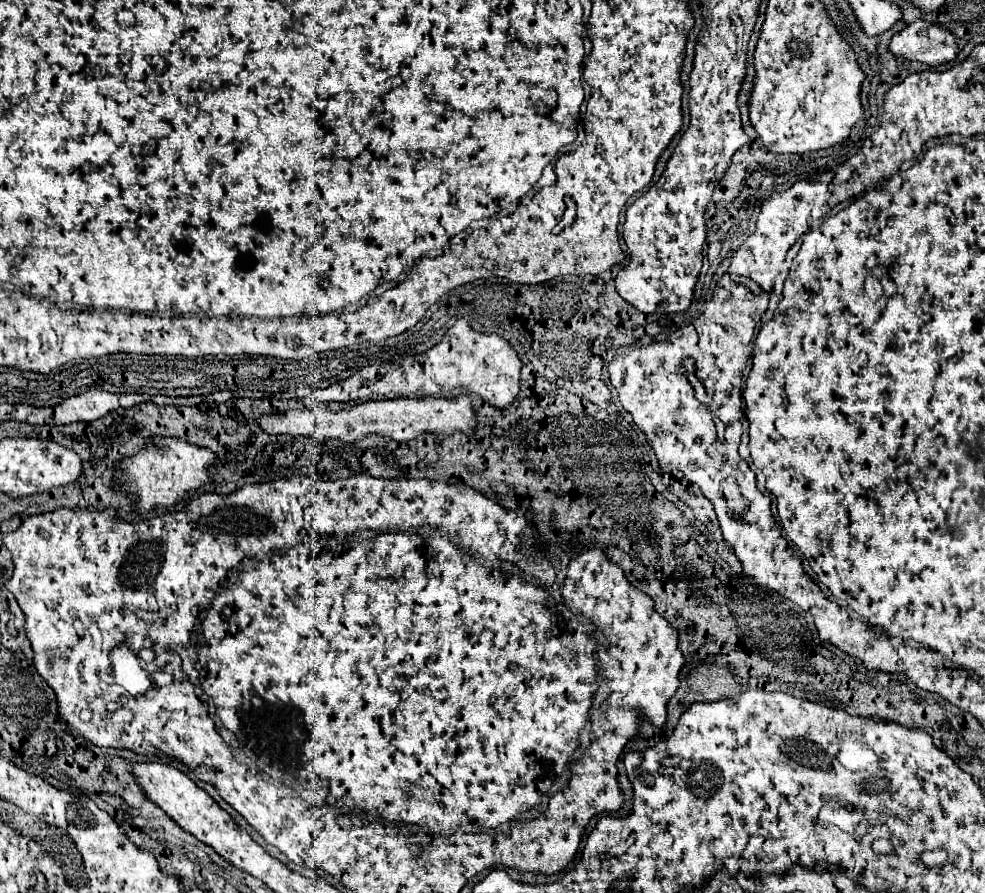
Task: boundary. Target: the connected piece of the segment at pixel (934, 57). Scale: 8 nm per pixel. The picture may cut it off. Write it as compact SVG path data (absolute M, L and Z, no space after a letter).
M922 18L908 24L902 32L894 34L890 42L890 52L896 56L928 66L952 62L960 50L962 48L958 46L958 38L948 28Z

